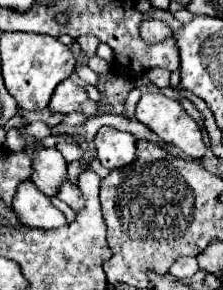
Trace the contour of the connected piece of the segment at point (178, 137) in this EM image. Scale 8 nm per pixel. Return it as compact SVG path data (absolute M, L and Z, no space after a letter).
M145 93L137 103L135 117L165 143L179 147L193 159L203 159L205 143L201 129L197 121L185 113L177 99L165 97L161 93Z

